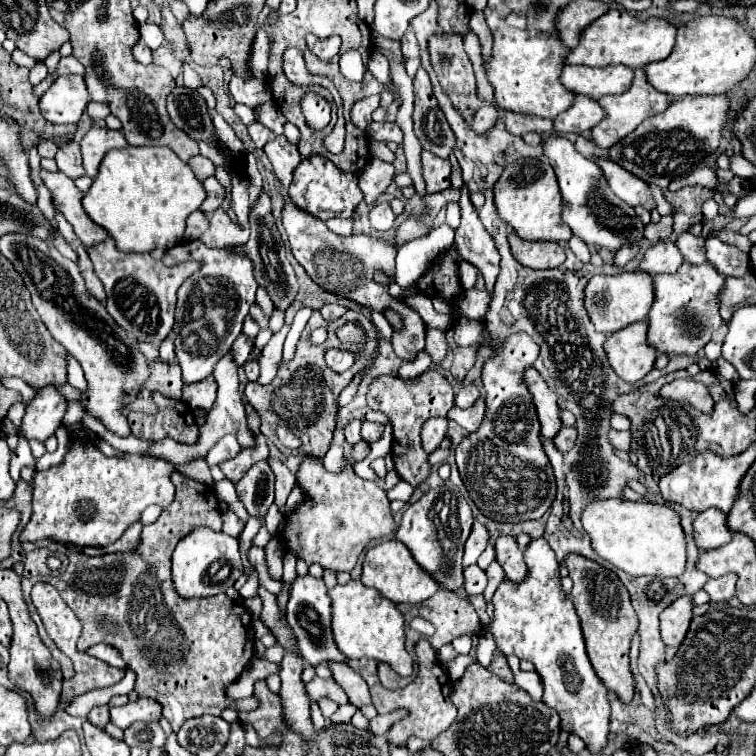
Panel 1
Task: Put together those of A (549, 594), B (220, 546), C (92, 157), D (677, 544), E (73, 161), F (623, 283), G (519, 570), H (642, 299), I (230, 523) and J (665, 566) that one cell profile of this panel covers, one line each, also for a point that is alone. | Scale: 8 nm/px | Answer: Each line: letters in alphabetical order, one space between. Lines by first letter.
A
B
C
D J
E
F H
G
I

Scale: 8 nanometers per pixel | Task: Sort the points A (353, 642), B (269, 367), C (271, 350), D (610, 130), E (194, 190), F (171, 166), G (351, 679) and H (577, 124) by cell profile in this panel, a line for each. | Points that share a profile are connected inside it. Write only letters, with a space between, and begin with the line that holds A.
A
B C
D
E F
G
H

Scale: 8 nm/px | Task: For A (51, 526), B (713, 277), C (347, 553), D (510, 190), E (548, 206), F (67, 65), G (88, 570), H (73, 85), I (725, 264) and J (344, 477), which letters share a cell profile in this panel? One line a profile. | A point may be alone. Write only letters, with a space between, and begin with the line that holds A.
A
B
C J
D E
F
G
H
I

